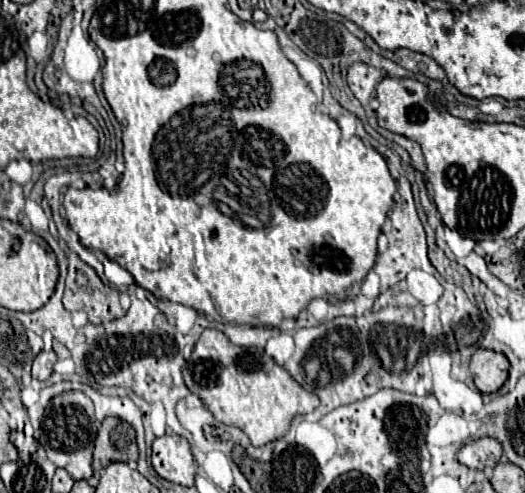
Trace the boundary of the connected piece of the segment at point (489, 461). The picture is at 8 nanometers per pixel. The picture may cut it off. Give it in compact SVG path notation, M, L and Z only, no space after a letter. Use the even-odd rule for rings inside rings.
M481 437L475 439L467 445L463 445L457 453L457 459L467 465L469 469L485 469L485 467L495 467L497 461L503 457L501 443L491 439L491 437Z

